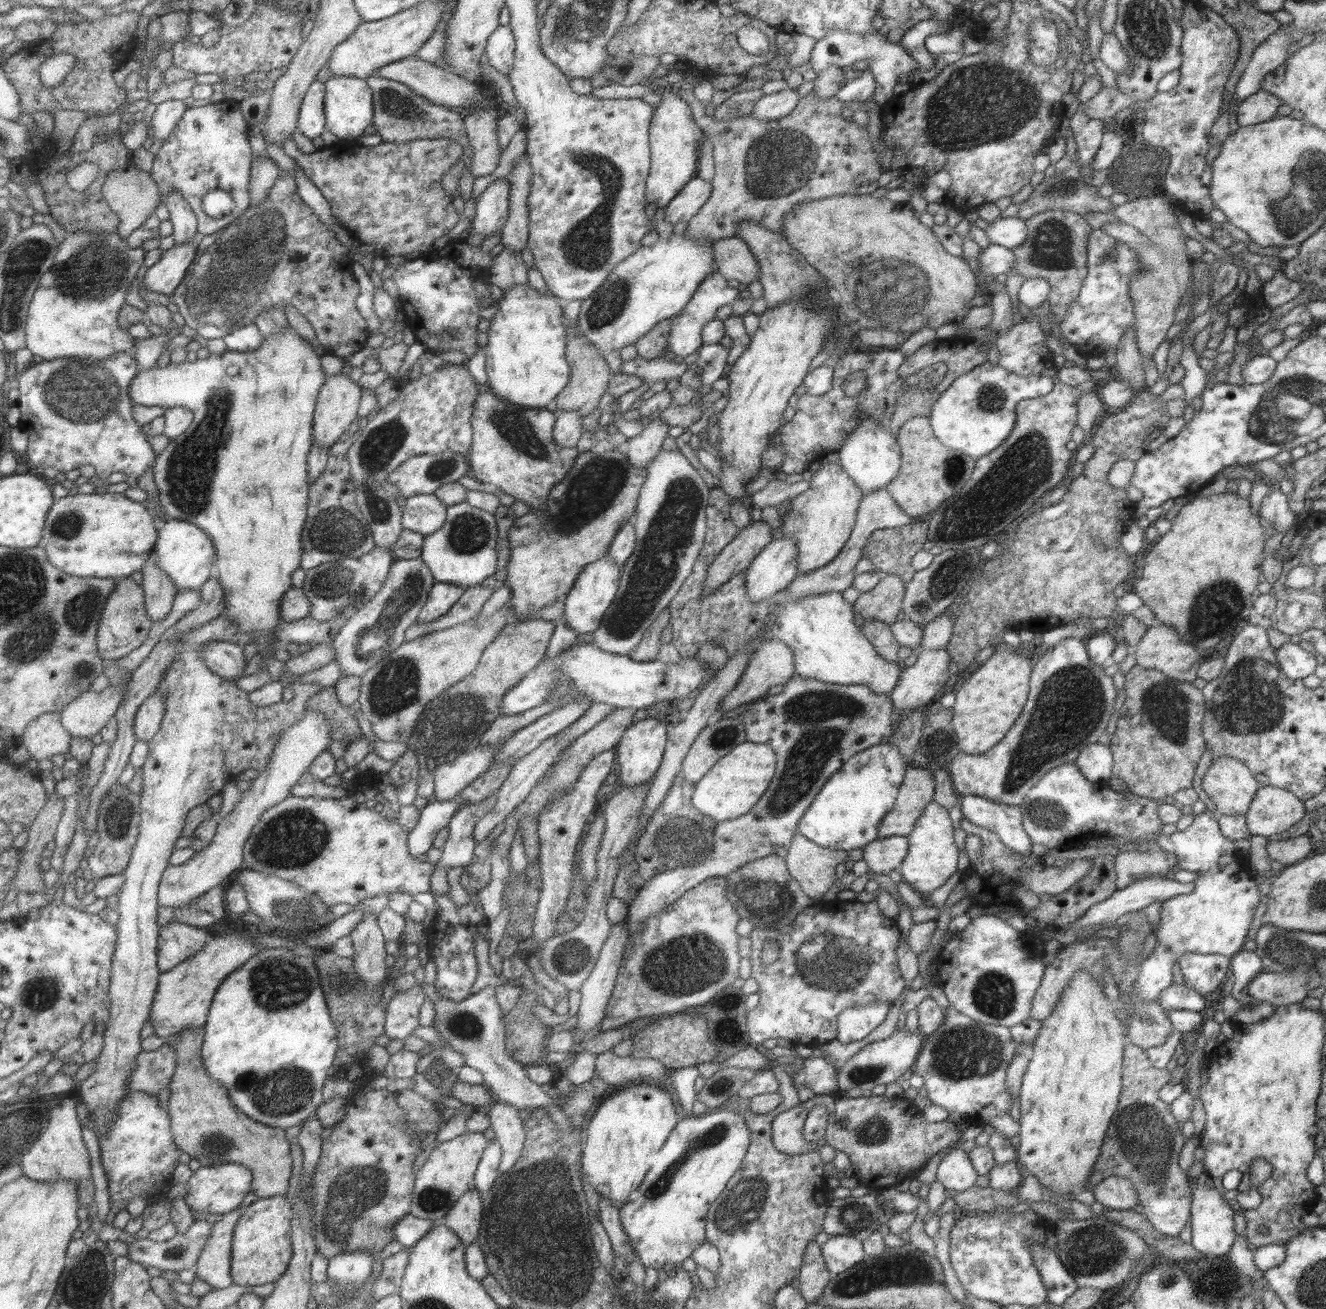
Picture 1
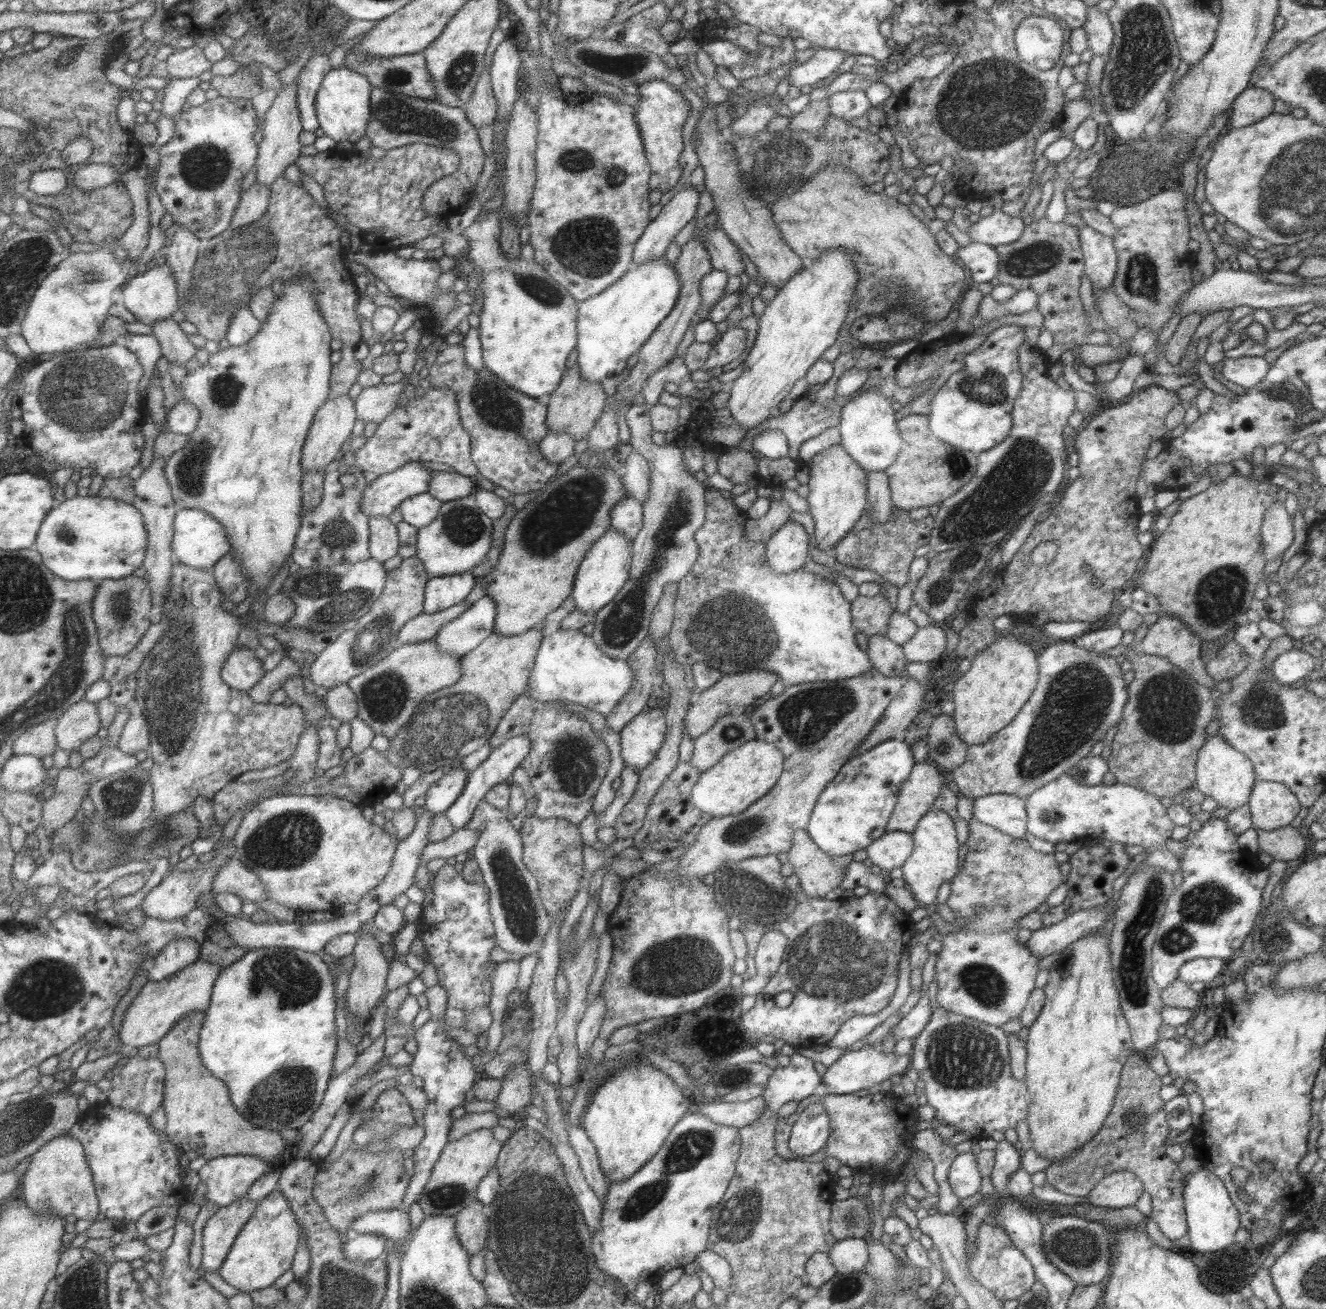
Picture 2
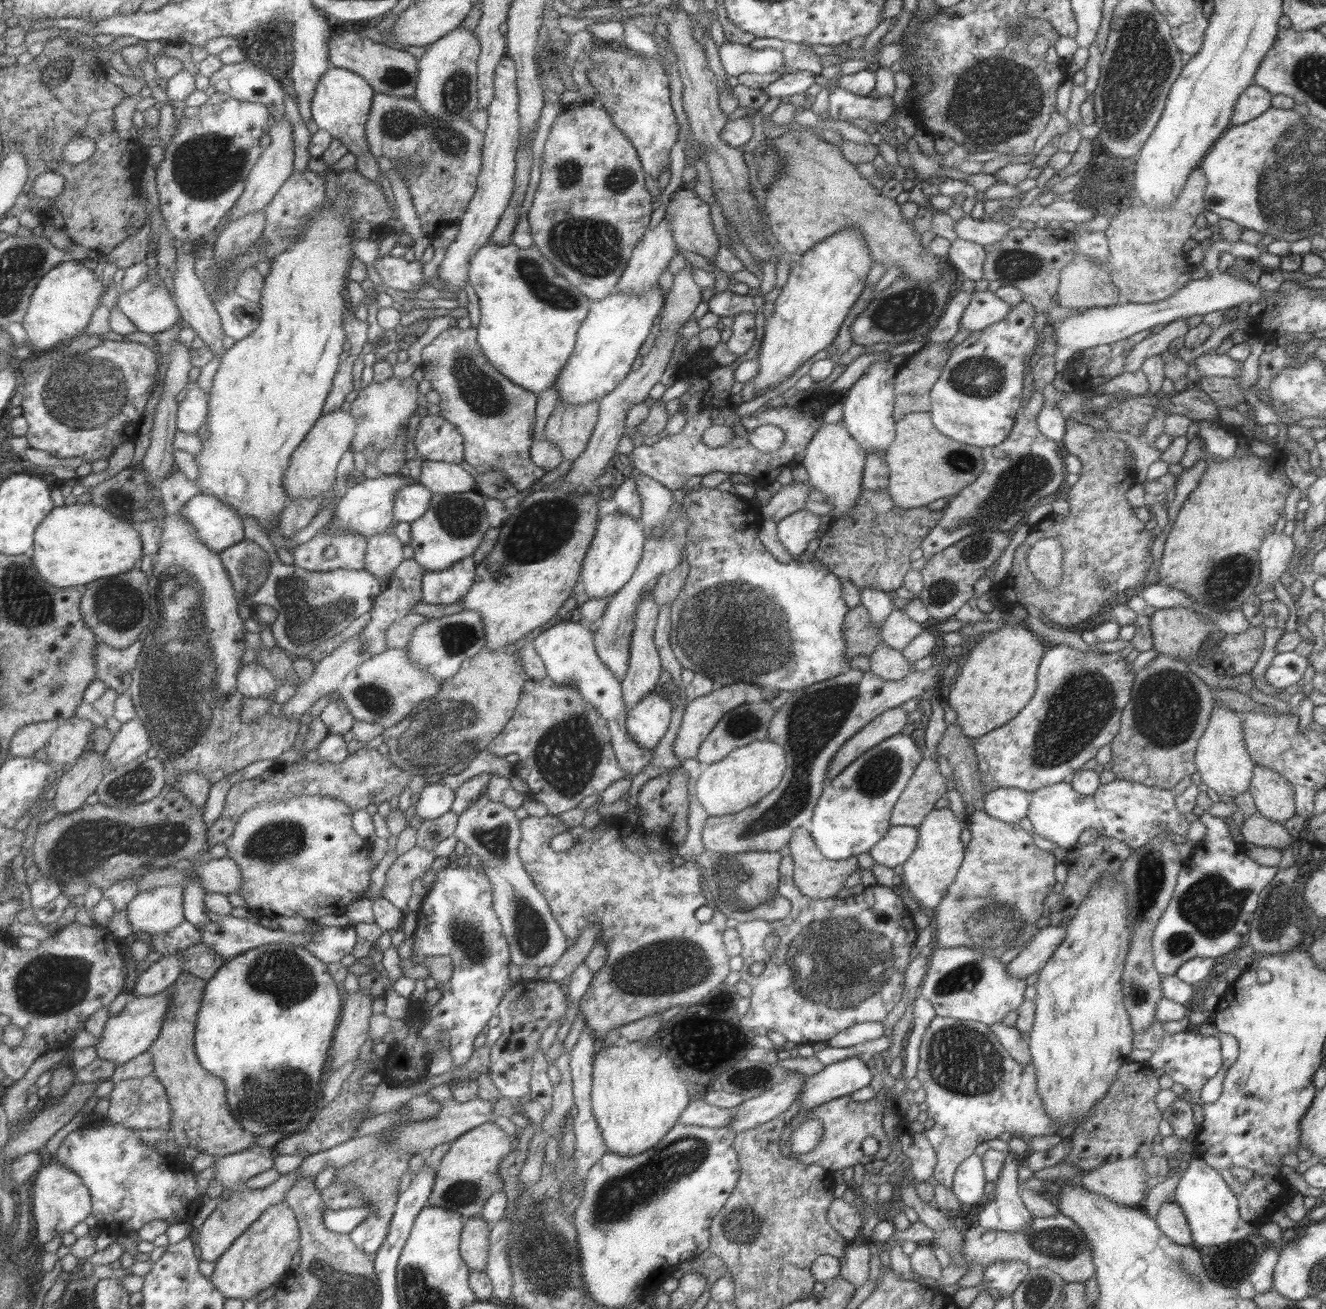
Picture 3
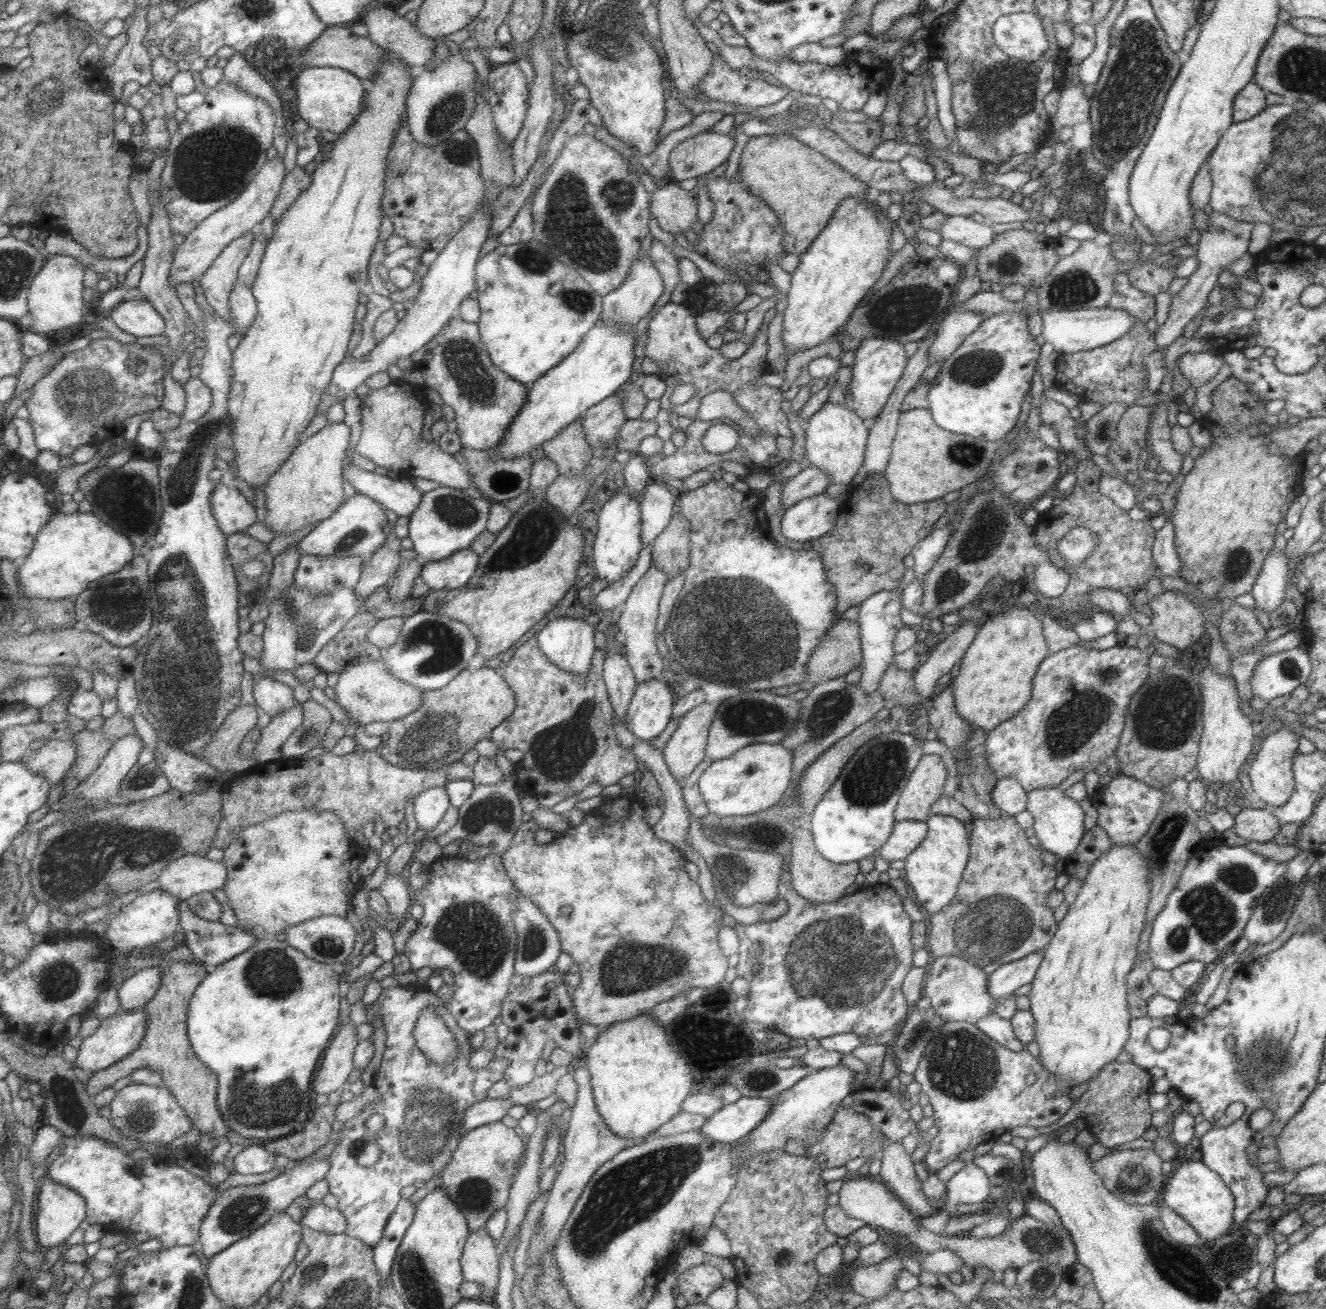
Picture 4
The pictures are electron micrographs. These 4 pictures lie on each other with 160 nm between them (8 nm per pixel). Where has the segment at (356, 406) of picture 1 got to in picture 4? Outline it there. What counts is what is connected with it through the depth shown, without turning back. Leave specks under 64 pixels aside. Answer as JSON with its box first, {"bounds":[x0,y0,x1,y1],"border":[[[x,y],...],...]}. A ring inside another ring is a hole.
{"bounds":[260,422,351,536],"border":[[[340,422],[327,425],[308,440],[302,441],[291,453],[287,462],[273,476],[264,488],[267,514],[262,514],[260,522],[275,536],[290,535],[305,526],[320,524],[345,504],[344,466],[347,448],[351,444],[351,428]]]}

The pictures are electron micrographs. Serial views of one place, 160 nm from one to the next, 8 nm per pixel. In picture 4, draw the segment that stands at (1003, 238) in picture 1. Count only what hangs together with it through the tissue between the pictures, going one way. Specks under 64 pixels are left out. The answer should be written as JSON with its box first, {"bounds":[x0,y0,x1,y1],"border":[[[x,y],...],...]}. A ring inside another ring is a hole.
{"bounds":[938,216,994,249],"border":[[[948,216],[938,226],[939,236],[973,249],[987,246],[994,237],[990,223],[975,222],[968,216]]]}

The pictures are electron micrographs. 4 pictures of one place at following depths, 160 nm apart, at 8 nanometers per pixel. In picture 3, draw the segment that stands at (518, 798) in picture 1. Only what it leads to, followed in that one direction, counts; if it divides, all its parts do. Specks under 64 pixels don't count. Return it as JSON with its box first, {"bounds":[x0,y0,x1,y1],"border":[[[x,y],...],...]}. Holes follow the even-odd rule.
{"bounds":[382,835,456,913],"border":[[[453,835],[436,844],[434,850],[425,850],[420,846],[397,856],[385,875],[386,887],[382,896],[398,906],[404,913],[411,912],[409,900],[413,896],[413,882],[427,874],[433,866],[433,859],[438,856],[454,858],[453,847],[456,842]]]}

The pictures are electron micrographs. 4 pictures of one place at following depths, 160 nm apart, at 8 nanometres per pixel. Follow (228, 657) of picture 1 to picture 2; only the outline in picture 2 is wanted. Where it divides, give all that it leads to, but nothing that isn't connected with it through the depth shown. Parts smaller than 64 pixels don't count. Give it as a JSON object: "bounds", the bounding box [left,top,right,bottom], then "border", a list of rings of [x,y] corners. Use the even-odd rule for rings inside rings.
{"bounds":[223,647,268,692],"border":[[[248,647],[239,650],[229,657],[223,668],[223,678],[229,686],[241,692],[248,692],[268,673],[263,662],[255,656],[255,650]]]}

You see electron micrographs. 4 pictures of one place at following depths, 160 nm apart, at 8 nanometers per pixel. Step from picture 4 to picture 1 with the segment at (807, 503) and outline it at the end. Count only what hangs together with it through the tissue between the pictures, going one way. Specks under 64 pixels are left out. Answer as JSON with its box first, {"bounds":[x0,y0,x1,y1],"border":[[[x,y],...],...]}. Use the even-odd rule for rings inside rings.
{"bounds":[744,535,797,604],"border":[[[779,535],[773,539],[753,558],[750,566],[744,571],[745,590],[749,596],[749,602],[757,604],[765,598],[771,598],[779,590],[787,588],[797,573],[797,550],[795,542],[791,538],[781,538]]]}

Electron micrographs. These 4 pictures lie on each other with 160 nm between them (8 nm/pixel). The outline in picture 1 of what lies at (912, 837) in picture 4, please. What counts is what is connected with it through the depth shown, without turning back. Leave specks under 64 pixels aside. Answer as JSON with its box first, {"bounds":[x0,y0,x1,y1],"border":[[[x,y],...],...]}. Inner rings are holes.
{"bounds":[862,837,907,875],"border":[[[907,837],[877,838],[862,848],[862,859],[865,860],[869,871],[887,875],[900,866],[907,854],[907,849]]]}

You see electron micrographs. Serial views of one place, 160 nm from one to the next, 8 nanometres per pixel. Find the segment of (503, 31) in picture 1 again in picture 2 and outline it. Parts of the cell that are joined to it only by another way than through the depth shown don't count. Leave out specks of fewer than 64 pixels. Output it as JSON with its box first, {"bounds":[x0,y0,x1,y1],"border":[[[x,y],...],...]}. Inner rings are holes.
{"bounds":[489,33,521,122],"border":[[[507,33],[491,57],[489,82],[497,102],[495,121],[508,122],[511,107],[518,98],[521,69],[518,50],[516,42]]]}

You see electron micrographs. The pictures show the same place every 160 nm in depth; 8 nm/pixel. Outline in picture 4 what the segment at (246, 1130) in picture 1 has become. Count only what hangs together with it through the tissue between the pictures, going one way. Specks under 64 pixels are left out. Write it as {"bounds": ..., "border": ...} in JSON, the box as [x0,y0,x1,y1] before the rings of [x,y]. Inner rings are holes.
{"bounds":[86,961,233,1141],"border":[[[173,961],[159,965],[158,968],[162,976],[162,985],[158,994],[155,994],[155,998],[146,1005],[149,1026],[147,1026],[144,1042],[141,1042],[141,1046],[123,1061],[117,1062],[109,1069],[90,1075],[86,1083],[87,1092],[94,1097],[105,1088],[113,1086],[117,1080],[131,1077],[137,1069],[155,1070],[161,1073],[165,1085],[173,1091],[179,1104],[185,1107],[188,1115],[195,1122],[195,1130],[220,1141],[222,1138],[227,1138],[227,1134],[233,1130],[225,1122],[218,1107],[219,1078],[197,1057],[188,1032],[191,999],[196,994],[197,987],[208,976],[210,967],[202,965],[199,961]]]}

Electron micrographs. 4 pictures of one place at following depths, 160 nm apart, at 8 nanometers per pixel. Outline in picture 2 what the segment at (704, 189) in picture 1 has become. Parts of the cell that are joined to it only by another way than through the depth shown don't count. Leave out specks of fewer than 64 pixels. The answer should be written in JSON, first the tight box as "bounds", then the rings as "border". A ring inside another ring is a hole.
{"bounds":[634,186,699,264],"border":[[[687,186],[661,207],[659,213],[647,223],[641,236],[634,242],[634,264],[645,264],[664,256],[675,234],[693,218],[699,193],[699,188]]]}

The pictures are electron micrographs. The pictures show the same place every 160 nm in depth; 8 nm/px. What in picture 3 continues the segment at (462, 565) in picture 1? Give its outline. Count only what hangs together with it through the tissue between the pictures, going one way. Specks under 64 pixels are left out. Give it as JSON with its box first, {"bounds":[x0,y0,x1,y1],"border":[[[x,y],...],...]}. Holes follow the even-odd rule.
{"bounds":[412,489,490,572],"border":[[[475,489],[457,494],[433,494],[423,518],[412,523],[414,559],[427,571],[437,572],[472,556],[483,534],[490,528],[484,502],[485,497]]]}

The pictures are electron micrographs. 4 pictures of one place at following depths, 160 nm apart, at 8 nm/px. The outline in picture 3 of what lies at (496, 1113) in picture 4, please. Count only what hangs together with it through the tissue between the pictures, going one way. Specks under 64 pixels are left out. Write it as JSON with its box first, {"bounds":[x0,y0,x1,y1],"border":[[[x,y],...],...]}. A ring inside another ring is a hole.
{"bounds":[391,1083,495,1155],"border":[[[437,1083],[436,1086],[432,1087],[431,1094],[436,1101],[441,1103],[440,1112],[431,1120],[413,1122],[409,1126],[406,1126],[400,1132],[397,1139],[391,1139],[393,1148],[401,1148],[401,1150],[410,1152],[412,1155],[417,1153],[425,1155],[436,1146],[441,1144],[450,1145],[461,1134],[485,1122],[492,1122],[495,1118],[493,1114],[493,1103],[483,1100],[481,1097],[475,1097],[465,1102],[456,1101],[449,1092],[448,1084]]]}

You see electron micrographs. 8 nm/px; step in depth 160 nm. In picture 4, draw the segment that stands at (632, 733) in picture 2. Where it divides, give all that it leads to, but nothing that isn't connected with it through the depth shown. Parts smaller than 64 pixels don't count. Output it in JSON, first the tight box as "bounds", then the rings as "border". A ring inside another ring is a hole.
{"bounds":[626,678,676,741],"border":[[[648,678],[636,683],[626,712],[626,727],[642,741],[655,738],[670,720],[676,695],[665,680]]]}

